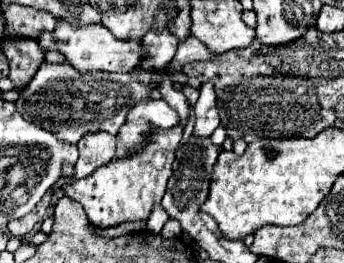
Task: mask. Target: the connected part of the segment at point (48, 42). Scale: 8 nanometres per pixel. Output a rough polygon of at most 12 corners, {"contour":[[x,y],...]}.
{"contour":[[55,19],[43,51],[59,51],[81,73],[137,69],[141,41],[103,25]]}

